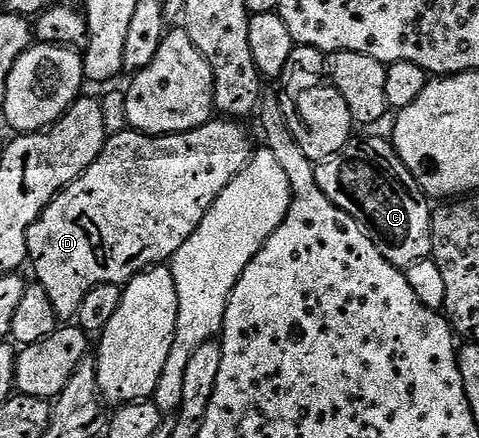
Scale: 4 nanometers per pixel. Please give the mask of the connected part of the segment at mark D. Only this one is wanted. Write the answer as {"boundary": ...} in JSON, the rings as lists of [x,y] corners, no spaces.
{"boundary":[[[212,118],[199,128],[188,132],[178,132],[172,136],[146,136],[144,132],[134,130],[124,130],[108,135],[105,146],[93,162],[93,166],[89,166],[89,170],[82,172],[68,188],[58,192],[55,199],[49,202],[46,210],[39,215],[37,222],[33,222],[33,226],[29,226],[27,231],[27,255],[30,267],[35,267],[34,279],[43,287],[45,294],[49,294],[49,302],[53,302],[53,310],[60,321],[71,322],[78,317],[81,298],[85,298],[85,294],[89,294],[93,286],[98,284],[126,285],[127,281],[132,280],[138,272],[145,272],[149,268],[170,261],[171,257],[177,254],[177,250],[181,250],[181,246],[191,237],[193,230],[201,226],[201,218],[205,218],[205,214],[213,206],[221,190],[225,190],[225,186],[233,182],[235,175],[247,165],[247,161],[251,158],[253,143],[251,144],[250,138],[247,137],[246,130],[238,128],[235,124],[238,123],[227,118]]]}

